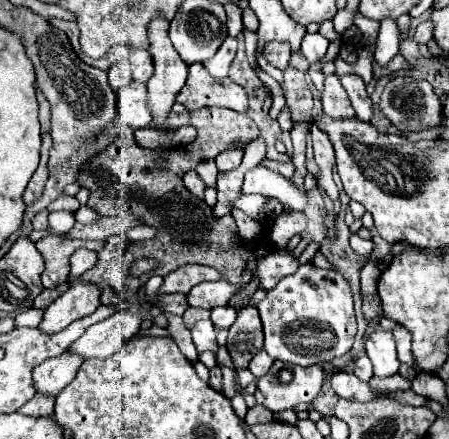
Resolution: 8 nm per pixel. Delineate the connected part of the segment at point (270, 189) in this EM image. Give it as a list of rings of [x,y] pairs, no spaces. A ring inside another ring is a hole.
[[[255,166],[245,174],[241,194],[265,194],[277,198],[283,206],[289,206],[297,212],[301,212],[307,204],[305,192],[299,192],[297,186],[283,178],[281,174],[275,174],[263,166]]]

